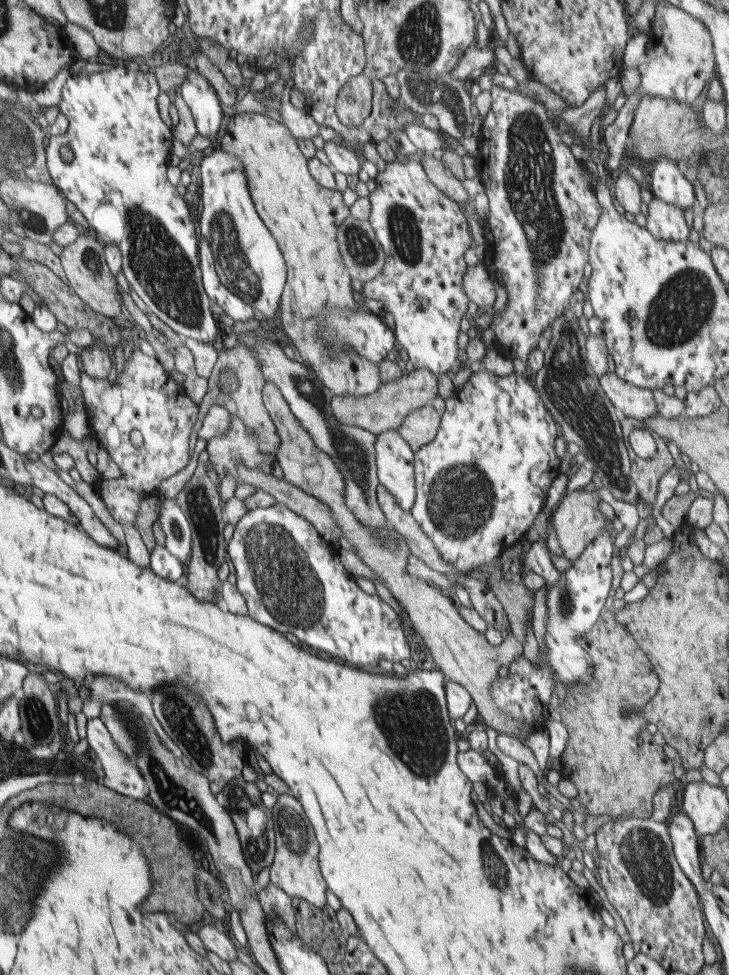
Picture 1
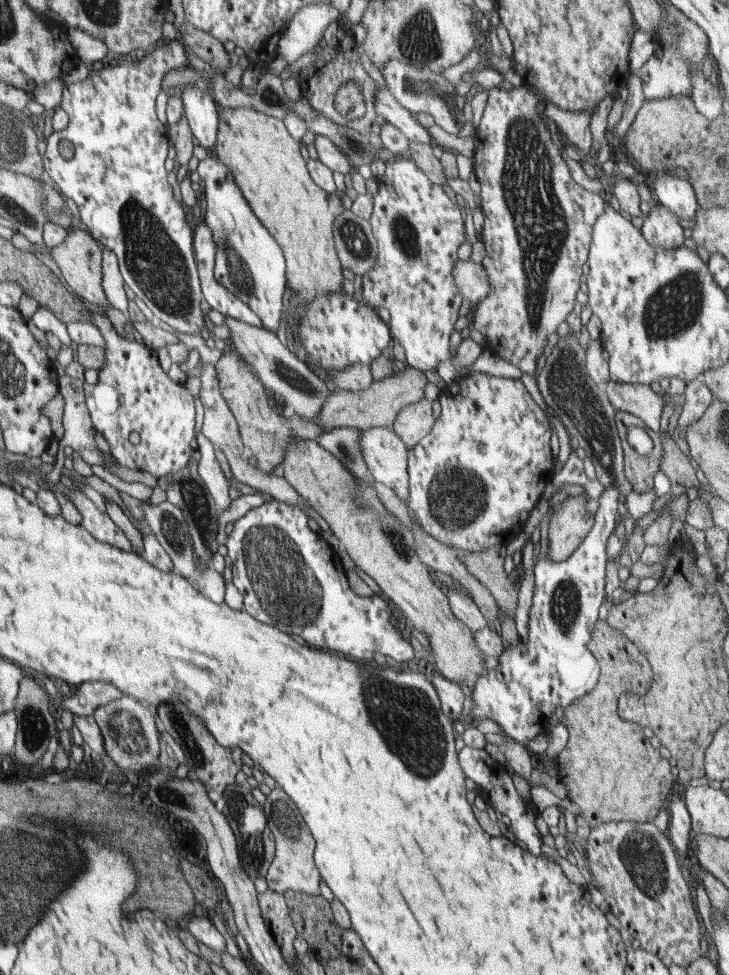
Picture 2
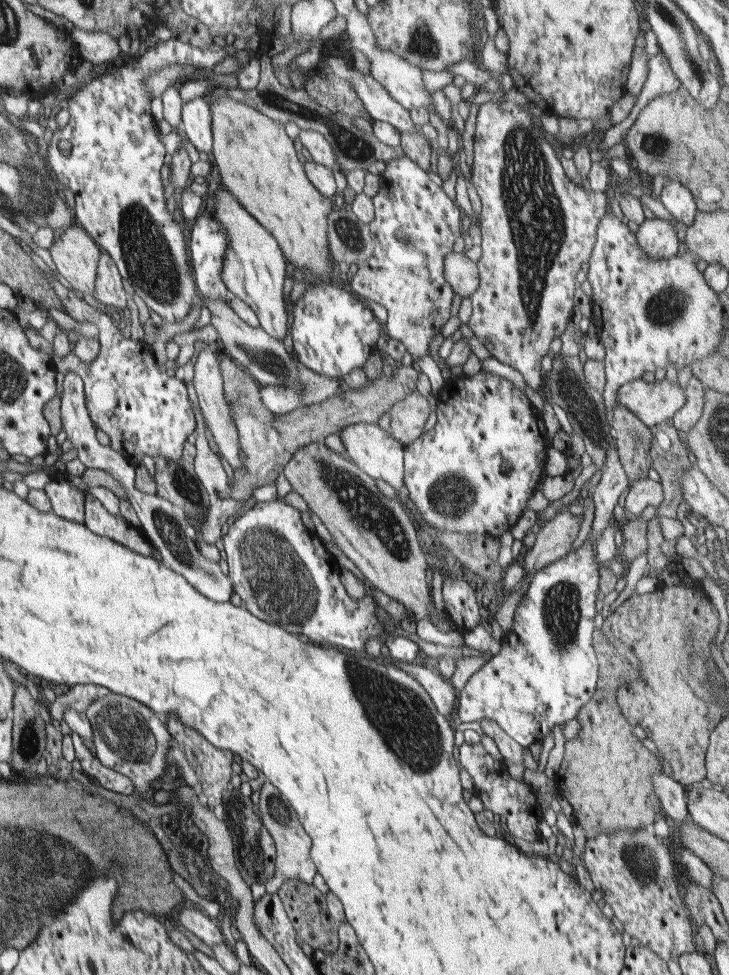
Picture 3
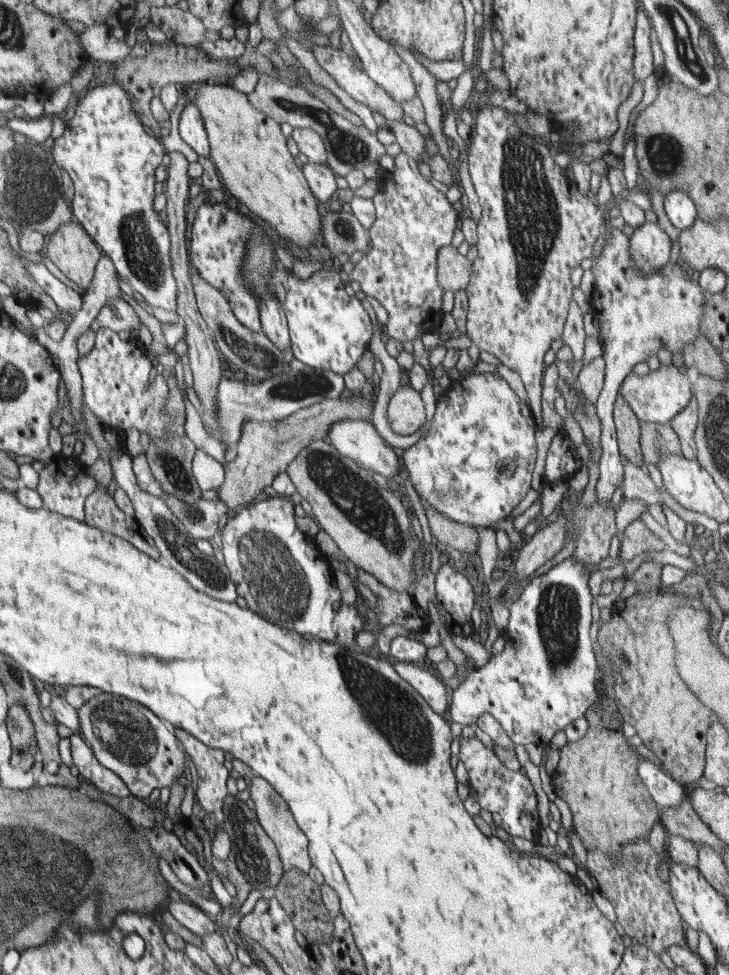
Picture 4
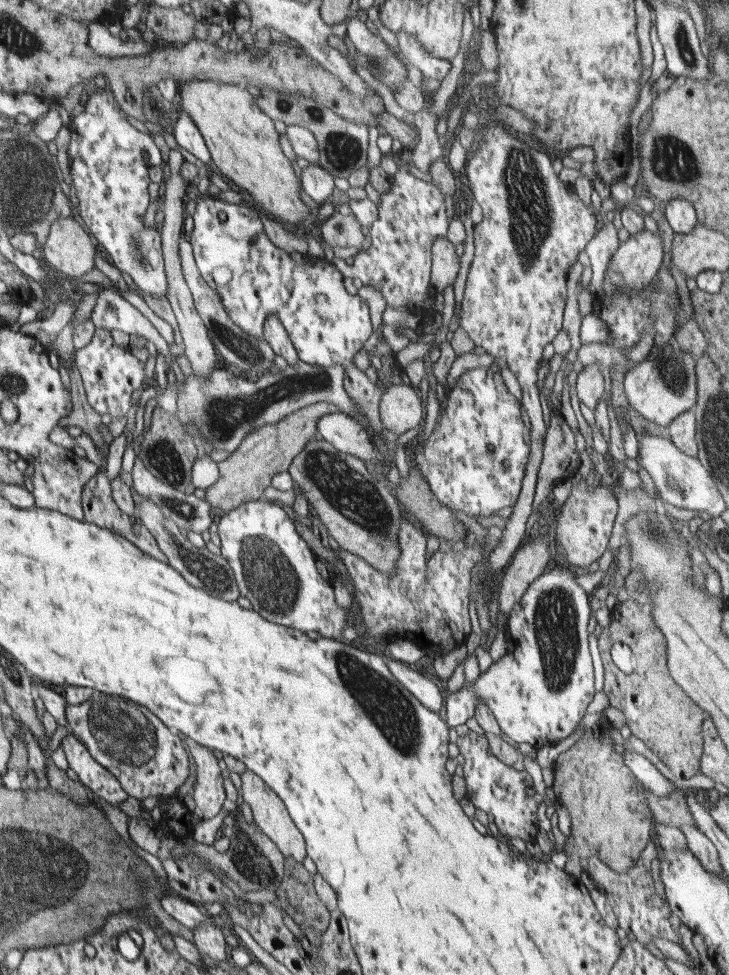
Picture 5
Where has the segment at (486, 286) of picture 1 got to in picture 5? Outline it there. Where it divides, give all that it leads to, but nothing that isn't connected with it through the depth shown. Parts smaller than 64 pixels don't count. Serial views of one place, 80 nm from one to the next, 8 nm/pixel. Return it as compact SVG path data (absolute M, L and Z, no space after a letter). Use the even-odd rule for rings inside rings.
M438 237L432 245L431 286L436 291L453 286L460 272L460 256L447 238Z

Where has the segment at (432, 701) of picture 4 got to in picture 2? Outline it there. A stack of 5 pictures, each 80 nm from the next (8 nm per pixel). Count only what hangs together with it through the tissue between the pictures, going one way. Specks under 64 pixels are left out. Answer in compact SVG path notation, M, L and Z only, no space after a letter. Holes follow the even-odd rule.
M432 672L427 673L437 690L439 699L441 700L442 712L446 714L452 721L458 720L462 711L467 708L468 701L458 683L452 682L440 674L433 675Z

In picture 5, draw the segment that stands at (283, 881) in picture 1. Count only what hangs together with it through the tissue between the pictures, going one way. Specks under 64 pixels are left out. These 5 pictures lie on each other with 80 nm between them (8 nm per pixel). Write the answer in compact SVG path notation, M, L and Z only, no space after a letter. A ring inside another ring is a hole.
M250 770L242 773L242 796L244 802L250 805L253 820L258 828L273 840L285 857L292 857L302 863L307 856L306 843L303 834L295 826L282 799L255 773Z

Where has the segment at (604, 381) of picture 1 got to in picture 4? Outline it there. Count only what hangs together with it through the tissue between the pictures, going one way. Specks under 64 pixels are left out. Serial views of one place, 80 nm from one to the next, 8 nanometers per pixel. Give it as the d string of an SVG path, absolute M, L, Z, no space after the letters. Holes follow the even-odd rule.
M661 364L657 370L651 370L646 377L634 374L627 375L626 380L620 385L619 394L624 397L639 420L670 424L670 421L683 408L686 408L690 399L694 397L687 370L686 366L684 371L679 371L674 365L665 367Z

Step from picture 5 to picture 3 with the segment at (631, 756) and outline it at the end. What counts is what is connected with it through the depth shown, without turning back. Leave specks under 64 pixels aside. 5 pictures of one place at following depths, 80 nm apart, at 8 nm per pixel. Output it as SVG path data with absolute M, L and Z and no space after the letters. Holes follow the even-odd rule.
M655 774L653 776L655 793L661 802L663 815L672 822L683 822L689 815L687 809L688 787L676 782L672 776Z

